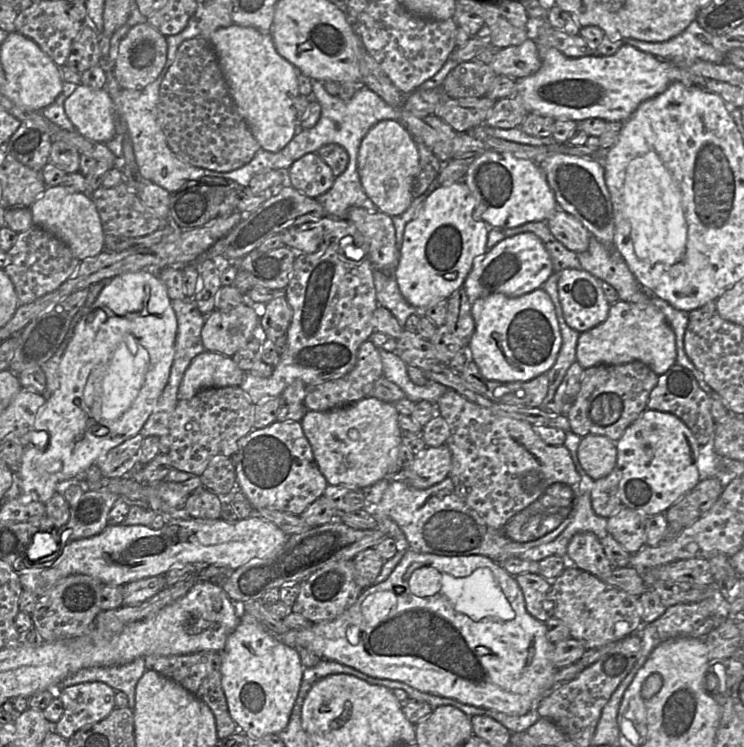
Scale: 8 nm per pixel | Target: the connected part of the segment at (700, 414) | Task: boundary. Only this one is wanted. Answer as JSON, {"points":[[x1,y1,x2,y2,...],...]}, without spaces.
{"points":[[678,364,659,376,649,396,647,409,678,417,691,430,700,446,706,445,714,437,715,421,710,411,710,397,701,389,692,372]]}

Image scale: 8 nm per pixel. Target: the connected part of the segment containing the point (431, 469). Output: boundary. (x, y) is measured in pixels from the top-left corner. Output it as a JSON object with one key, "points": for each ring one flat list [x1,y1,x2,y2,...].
{"points":[[446,444,438,447,427,447,421,454,414,456,406,482,415,489,426,489,446,479,451,469,452,454]]}

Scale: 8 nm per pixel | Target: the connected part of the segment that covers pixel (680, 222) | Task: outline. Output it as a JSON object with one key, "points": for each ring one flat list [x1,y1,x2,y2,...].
{"points":[[654,152,642,154,629,163,624,184,624,206,631,224,634,250,639,259,666,265,681,261,686,251,688,231,681,192]]}

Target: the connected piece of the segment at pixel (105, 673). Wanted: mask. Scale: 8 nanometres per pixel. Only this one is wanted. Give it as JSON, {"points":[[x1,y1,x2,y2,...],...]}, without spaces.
{"points":[[143,656,123,665,82,668,66,677,55,689,84,682,104,682,115,691,124,692,128,698,127,707,134,710,136,685,146,669]]}

